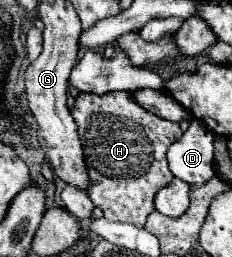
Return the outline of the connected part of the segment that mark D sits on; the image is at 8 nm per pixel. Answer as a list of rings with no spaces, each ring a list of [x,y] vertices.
[[[194,119],[190,129],[170,145],[168,165],[174,177],[198,187],[212,179],[214,173],[214,133],[200,119]]]

